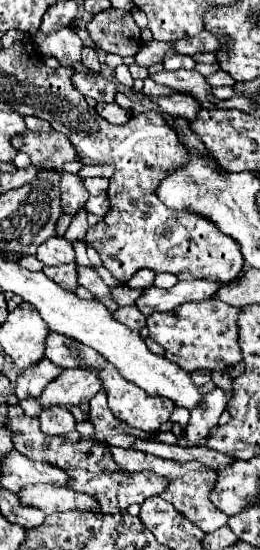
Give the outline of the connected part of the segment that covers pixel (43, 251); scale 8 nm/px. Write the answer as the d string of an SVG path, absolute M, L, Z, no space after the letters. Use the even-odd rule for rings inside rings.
M50 237L38 247L36 257L44 265L64 265L74 261L74 249L72 249L72 243L66 241L64 237Z

